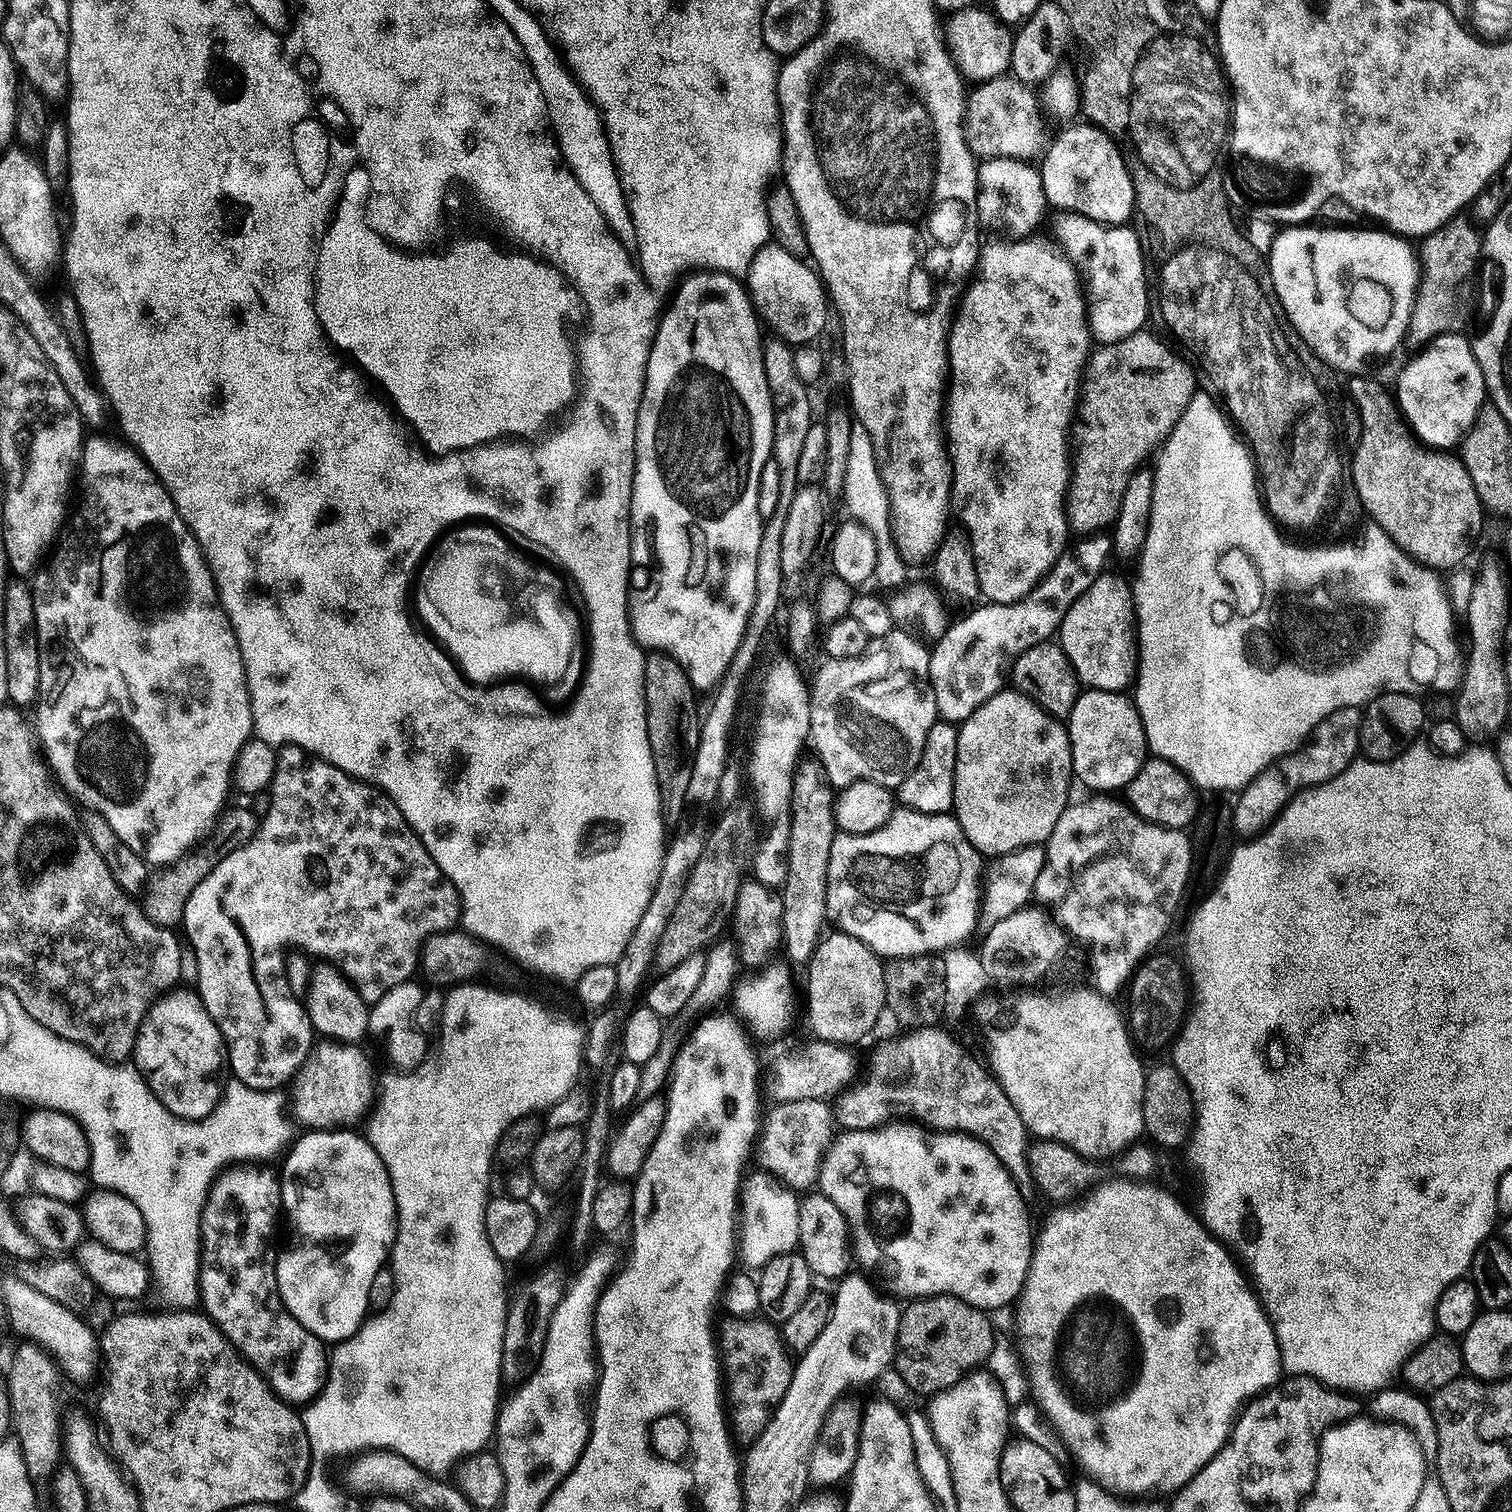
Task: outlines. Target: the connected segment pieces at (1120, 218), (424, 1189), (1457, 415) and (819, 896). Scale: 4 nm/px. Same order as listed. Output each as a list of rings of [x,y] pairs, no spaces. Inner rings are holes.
[[[1091,122],[1083,123],[1073,123],[1068,126],[1073,128],[1058,133],[1056,141],[1049,146],[1044,161],[1039,161],[1040,177],[1048,203],[1053,209],[1077,212],[1105,226],[1127,225],[1133,219],[1136,199],[1128,166],[1124,163],[1124,153],[1120,151],[1120,145],[1103,128],[1098,128]]]
[[[392,1080],[388,1084],[388,1090],[383,1091],[379,1099],[380,1110],[373,1113],[366,1138],[374,1146],[378,1158],[382,1158],[382,1166],[386,1166],[386,1174],[390,1178],[390,1186],[394,1190],[394,1202],[396,1203],[396,1241],[392,1244],[390,1253],[390,1267],[394,1274],[396,1289],[390,1306],[379,1314],[372,1314],[365,1319],[359,1330],[349,1340],[341,1340],[331,1349],[330,1363],[328,1365],[328,1378],[324,1391],[303,1409],[304,1425],[308,1441],[312,1447],[313,1461],[328,1460],[331,1456],[344,1456],[359,1454],[369,1450],[393,1452],[418,1466],[423,1472],[437,1478],[451,1473],[454,1466],[459,1465],[465,1456],[474,1456],[477,1452],[483,1452],[489,1447],[488,1439],[493,1439],[496,1429],[497,1413],[501,1409],[502,1397],[500,1388],[502,1381],[502,1342],[504,1341],[504,1323],[508,1317],[510,1303],[510,1291],[508,1292],[508,1280],[504,1277],[505,1261],[494,1254],[494,1246],[490,1246],[490,1238],[486,1238],[484,1229],[484,1211],[490,1199],[488,1192],[488,1175],[492,1172],[492,1160],[494,1164],[494,1148],[489,1144],[471,1144],[464,1140],[460,1132],[443,1132],[442,1129],[432,1129],[424,1124],[420,1117],[420,1108],[408,1101],[408,1095],[412,1088],[404,1080]],[[352,1376],[360,1379],[360,1389],[357,1392],[348,1392],[348,1383]]]
[[[1459,332],[1436,336],[1401,370],[1396,380],[1396,403],[1416,438],[1429,448],[1455,449],[1486,403],[1482,366],[1474,358],[1472,340],[1466,337]]]
[[[800,758],[792,775],[792,817],[788,843],[788,877],[782,885],[784,901],[784,938],[788,954],[794,960],[806,962],[812,956],[825,931],[828,920],[826,894],[830,846],[838,831],[834,818],[836,792],[826,774],[826,766],[818,758]]]

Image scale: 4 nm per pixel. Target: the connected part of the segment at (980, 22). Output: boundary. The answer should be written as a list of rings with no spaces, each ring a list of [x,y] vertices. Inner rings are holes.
[[[973,6],[951,13],[947,26],[944,26],[945,45],[952,61],[963,79],[972,80],[976,84],[1005,75],[1010,70],[1013,49],[1013,33],[1008,30],[1010,28],[995,13],[978,8]]]

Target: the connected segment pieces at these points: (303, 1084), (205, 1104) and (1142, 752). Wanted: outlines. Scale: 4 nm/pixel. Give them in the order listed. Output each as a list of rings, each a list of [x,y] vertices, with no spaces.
[[[329,1038],[321,1039],[319,1043],[317,1043],[315,1047],[312,1048],[308,1057],[305,1058],[304,1064],[301,1065],[299,1069],[297,1069],[295,1077],[290,1084],[290,1089],[291,1088],[292,1088],[292,1100],[290,1096],[291,1115],[294,1117],[294,1120],[295,1120],[294,1115],[296,1115],[297,1121],[295,1120],[295,1123],[297,1125],[299,1125],[298,1123],[305,1124],[303,1127],[308,1130],[344,1130],[347,1129],[349,1126],[356,1126],[356,1123],[358,1123],[359,1120],[362,1119],[364,1115],[366,1114],[367,1116],[369,1115],[370,1109],[368,1110],[368,1107],[370,1107],[371,1104],[373,1107],[374,1101],[377,1099],[378,1096],[378,1090],[376,1094],[376,1076],[374,1073],[372,1073],[372,1064],[370,1061],[368,1061],[367,1054],[364,1053],[363,1050],[360,1049],[360,1046],[357,1046],[355,1043],[341,1042],[339,1040],[329,1039]]]
[[[177,986],[154,1001],[152,1008],[144,1015],[144,1021],[136,1035],[131,1059],[134,1061],[134,1067],[144,1075],[150,1090],[160,1099],[162,1106],[170,1110],[170,1114],[180,1116],[184,1120],[201,1120],[203,1116],[210,1114],[210,1110],[214,1110],[220,1100],[222,1084],[216,1079],[226,1072],[224,1038],[214,1018],[210,1018],[199,991],[191,987]]]
[[[1088,688],[1081,691],[1066,717],[1070,738],[1072,774],[1096,794],[1112,794],[1128,784],[1138,774],[1149,755],[1142,718],[1136,709],[1135,699],[1124,692],[1111,692]]]

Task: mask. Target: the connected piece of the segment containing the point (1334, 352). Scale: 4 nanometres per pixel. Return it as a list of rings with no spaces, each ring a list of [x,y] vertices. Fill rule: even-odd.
[[[1288,226],[1283,230],[1277,231],[1274,238],[1274,246],[1268,253],[1266,259],[1270,270],[1270,278],[1274,282],[1274,290],[1277,292],[1278,302],[1284,311],[1287,323],[1293,332],[1300,337],[1302,342],[1306,342],[1306,346],[1318,357],[1321,362],[1327,364],[1329,369],[1340,372],[1348,372],[1347,374],[1364,374],[1369,370],[1368,363],[1375,356],[1388,356],[1396,347],[1399,346],[1408,334],[1408,323],[1410,322],[1410,314],[1414,306],[1414,298],[1416,297],[1416,288],[1420,285],[1420,261],[1418,252],[1415,247],[1412,248],[1407,239],[1397,236],[1394,232],[1387,230],[1376,230],[1380,232],[1367,232],[1364,228],[1308,228],[1312,226]]]

